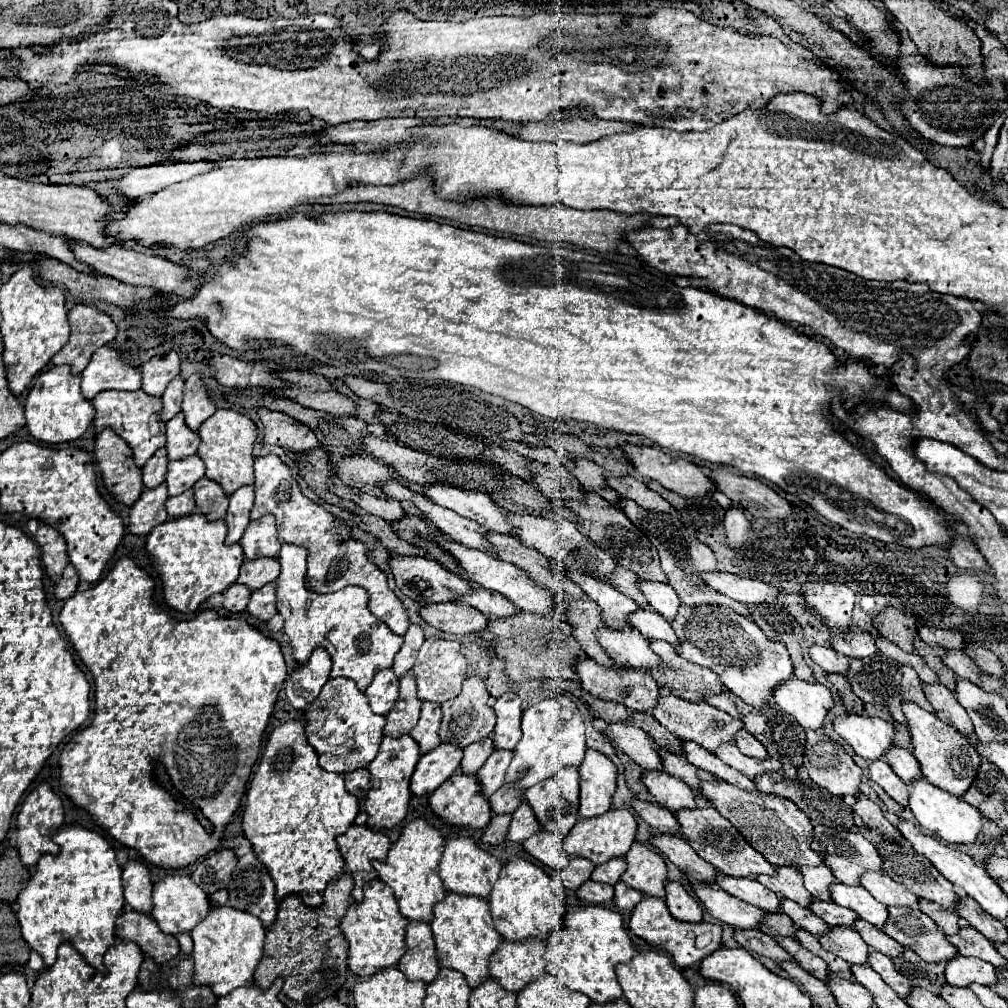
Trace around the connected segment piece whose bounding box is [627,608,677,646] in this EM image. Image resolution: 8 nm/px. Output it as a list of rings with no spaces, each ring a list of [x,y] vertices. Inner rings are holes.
[[[639,608],[639,610],[635,610],[633,614],[627,616],[627,622],[629,622],[635,630],[639,630],[647,640],[659,638],[659,640],[665,640],[665,642],[669,642],[669,644],[673,644],[673,646],[675,646],[675,642],[677,642],[677,636],[675,636],[671,624],[669,624],[661,614],[653,612],[653,610],[643,610],[643,608]]]

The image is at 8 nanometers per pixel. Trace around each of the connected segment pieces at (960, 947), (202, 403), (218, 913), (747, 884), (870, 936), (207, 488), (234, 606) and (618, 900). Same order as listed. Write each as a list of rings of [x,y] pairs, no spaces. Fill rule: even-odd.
[[[961,926],[957,934],[947,936],[961,956],[975,956],[993,966],[1007,966],[1007,960],[995,950],[995,946],[973,926]]]
[[[197,374],[189,376],[185,380],[185,390],[183,390],[183,416],[185,416],[185,424],[193,432],[197,432],[199,426],[211,414],[215,414],[215,404],[209,400],[205,384],[201,382],[201,378]]]
[[[227,906],[213,908],[209,916],[193,928],[191,938],[195,944],[195,984],[211,986],[217,998],[231,994],[231,990],[239,986],[253,984],[253,972],[263,958],[265,944],[265,928],[259,918]]]
[[[717,874],[715,884],[719,888],[723,888],[725,892],[729,892],[731,896],[753,904],[765,912],[781,912],[779,906],[779,898],[775,892],[767,890],[763,884],[759,884],[757,880],[751,878],[731,878],[727,874]]]
[[[861,918],[855,920],[853,928],[855,928],[855,930],[859,932],[859,936],[861,936],[873,950],[877,950],[877,952],[883,952],[883,954],[887,954],[887,956],[891,956],[891,958],[903,952],[903,946],[901,946],[899,942],[895,942],[895,940],[889,938],[883,930],[871,926],[869,922],[863,922]]]
[[[201,478],[193,486],[193,492],[195,492],[195,502],[197,502],[199,512],[203,516],[207,516],[209,522],[225,518],[229,498],[225,496],[225,492],[223,492],[223,488],[219,484],[211,482],[209,478]]]
[[[233,584],[223,592],[223,608],[227,608],[229,612],[237,614],[237,612],[245,612],[247,602],[249,602],[249,588],[243,584]]]
[[[617,882],[615,884],[615,896],[613,896],[613,904],[619,908],[619,910],[633,910],[639,900],[643,900],[643,894],[637,892],[637,890],[631,890],[629,886],[625,886],[623,882]]]

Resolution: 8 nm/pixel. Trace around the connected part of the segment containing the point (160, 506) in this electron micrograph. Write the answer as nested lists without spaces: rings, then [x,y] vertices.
[[[161,484],[153,490],[143,490],[141,498],[131,506],[129,532],[135,536],[147,536],[155,526],[167,522],[167,486]]]

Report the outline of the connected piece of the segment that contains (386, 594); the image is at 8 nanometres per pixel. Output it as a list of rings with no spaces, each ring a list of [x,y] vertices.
[[[279,456],[255,458],[255,504],[251,520],[259,520],[265,514],[273,514],[277,520],[277,536],[281,544],[303,546],[307,554],[307,588],[317,594],[337,592],[345,586],[361,586],[369,594],[369,610],[387,624],[397,636],[405,636],[409,628],[409,616],[399,598],[387,588],[387,576],[367,560],[367,548],[363,542],[351,538],[351,530],[325,508],[307,500],[291,470],[279,460]]]

